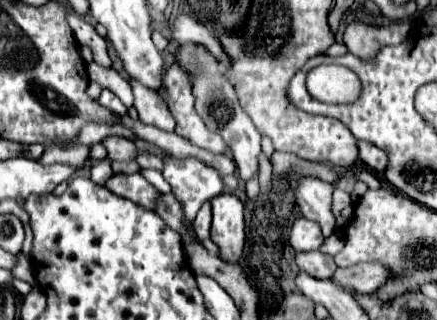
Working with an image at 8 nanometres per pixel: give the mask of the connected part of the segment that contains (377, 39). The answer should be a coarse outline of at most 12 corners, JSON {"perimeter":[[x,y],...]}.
{"perimeter":[[411,24],[345,30],[345,44],[361,60],[373,60],[383,46],[401,44]]}

